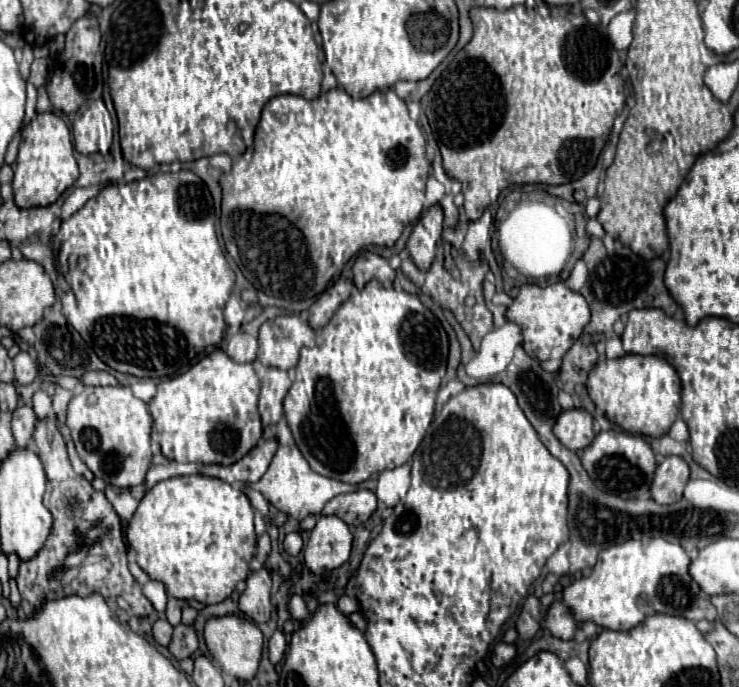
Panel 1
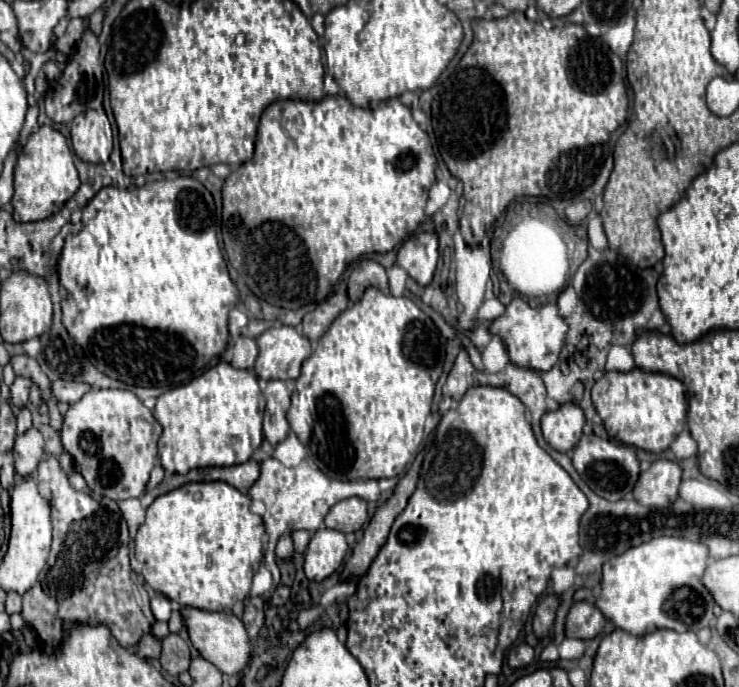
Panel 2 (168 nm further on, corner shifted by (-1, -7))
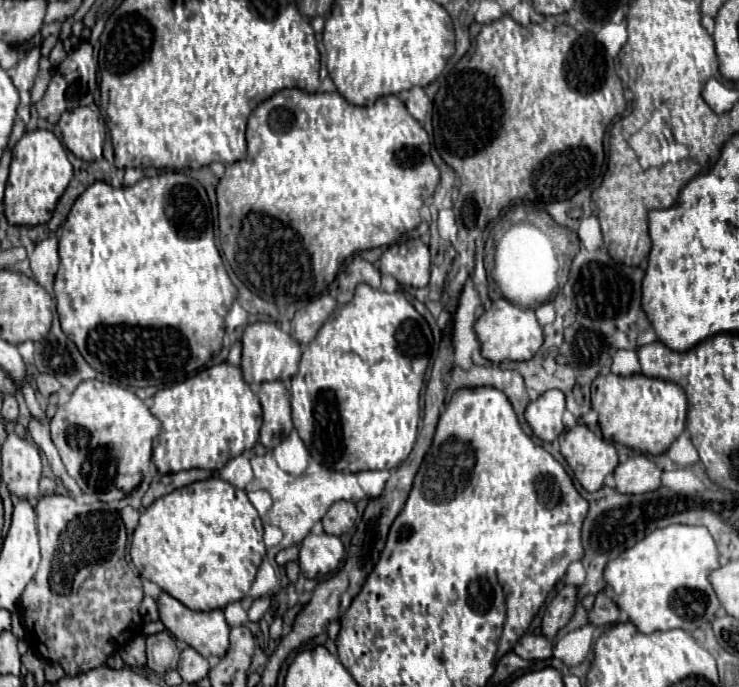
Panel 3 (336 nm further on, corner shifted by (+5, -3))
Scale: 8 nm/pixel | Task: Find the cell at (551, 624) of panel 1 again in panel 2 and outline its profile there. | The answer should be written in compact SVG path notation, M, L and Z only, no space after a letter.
M581 601L571 607L565 621L565 633L567 637L575 637L575 639L593 639L601 633L605 623L607 619L595 603Z

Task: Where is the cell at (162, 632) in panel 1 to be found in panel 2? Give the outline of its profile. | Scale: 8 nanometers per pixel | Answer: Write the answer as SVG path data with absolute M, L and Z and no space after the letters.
M145 635L137 645L137 655L143 659L157 659L159 653L161 653L161 641L151 635Z

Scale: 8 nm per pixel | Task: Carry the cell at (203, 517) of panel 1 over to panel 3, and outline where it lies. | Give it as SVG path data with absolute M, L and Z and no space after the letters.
M209 477L163 495L151 503L151 507L141 513L139 525L133 531L129 553L143 579L157 583L185 607L193 611L223 609L233 601L241 601L241 597L251 589L257 567L265 557L263 525L257 509L251 505L243 489L233 487L221 477Z

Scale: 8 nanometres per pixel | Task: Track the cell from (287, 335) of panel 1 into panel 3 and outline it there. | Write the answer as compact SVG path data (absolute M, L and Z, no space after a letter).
M253 323L247 325L243 333L243 377L247 383L263 383L263 381L285 381L297 373L297 363L301 357L301 345L289 333L285 333L277 323Z

